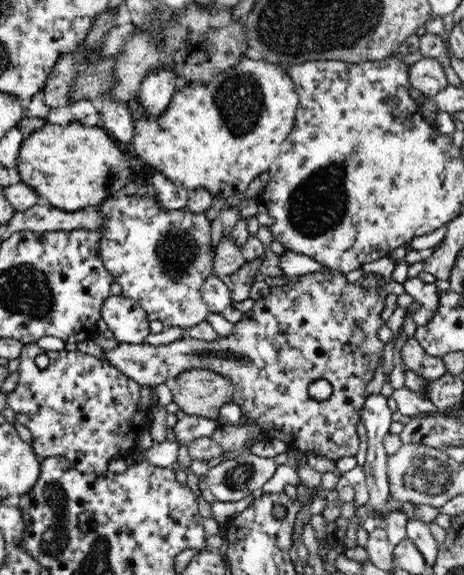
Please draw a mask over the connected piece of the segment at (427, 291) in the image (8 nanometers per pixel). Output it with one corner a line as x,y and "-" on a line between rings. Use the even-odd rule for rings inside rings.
418,276
406,277
402,285
404,286
405,293
411,295
413,299
420,303
420,308
414,313
415,324
419,326
428,323
437,308
439,298
440,290
436,288
434,281
426,283

